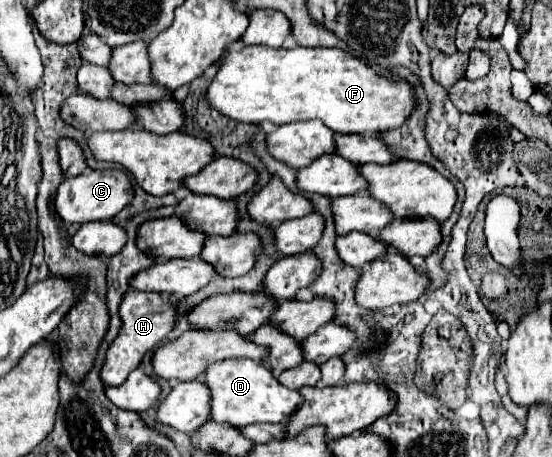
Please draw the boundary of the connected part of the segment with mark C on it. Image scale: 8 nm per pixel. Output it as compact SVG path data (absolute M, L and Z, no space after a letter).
M101 169L87 171L73 179L65 179L55 195L55 211L65 223L89 223L89 221L105 221L115 217L123 207L133 201L133 183L127 173L119 169Z

